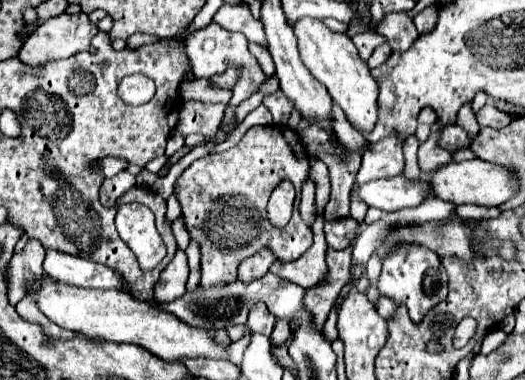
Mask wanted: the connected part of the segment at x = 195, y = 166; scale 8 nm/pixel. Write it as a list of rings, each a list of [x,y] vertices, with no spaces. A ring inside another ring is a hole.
[[[256,125],[236,147],[196,159],[178,177],[174,197],[180,201],[190,237],[202,251],[202,287],[232,283],[242,259],[248,259],[262,247],[268,247],[282,263],[298,259],[312,247],[312,231],[300,217],[302,181],[310,171],[306,149],[301,145],[299,134],[288,127]],[[282,179],[290,179],[296,187],[296,209],[286,227],[274,227],[266,219],[266,205],[270,193]]]

